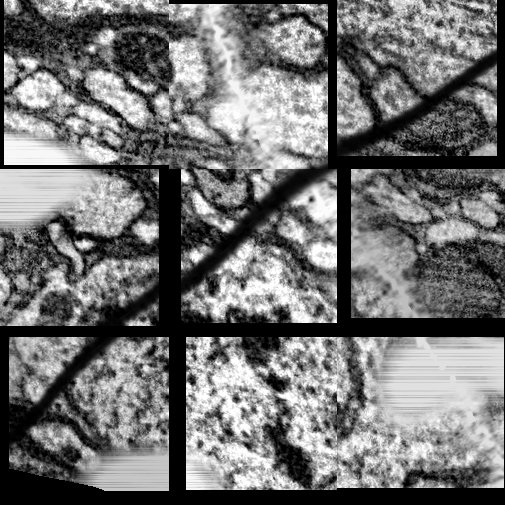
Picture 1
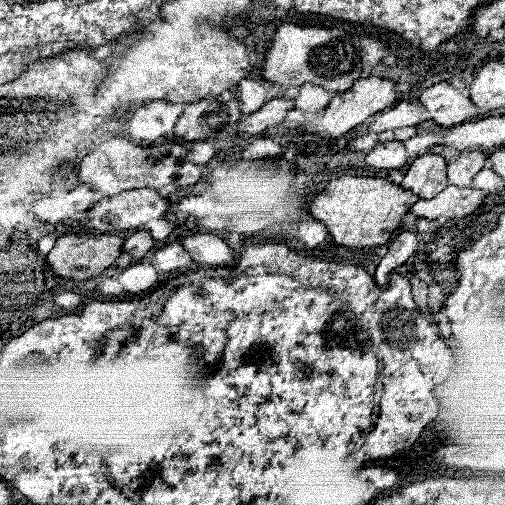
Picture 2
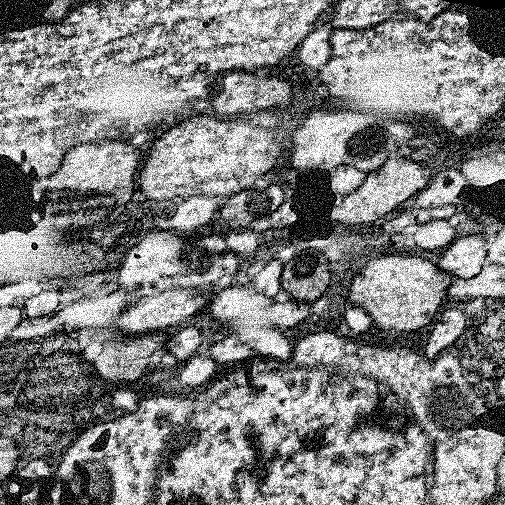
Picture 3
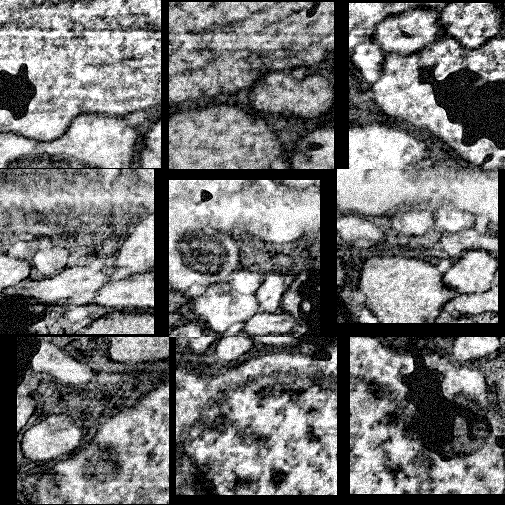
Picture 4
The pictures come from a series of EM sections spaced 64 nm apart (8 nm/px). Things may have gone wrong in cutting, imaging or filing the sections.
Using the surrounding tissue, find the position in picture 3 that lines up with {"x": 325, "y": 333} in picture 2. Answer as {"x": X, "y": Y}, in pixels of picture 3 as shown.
{"x": 379, "y": 416}

